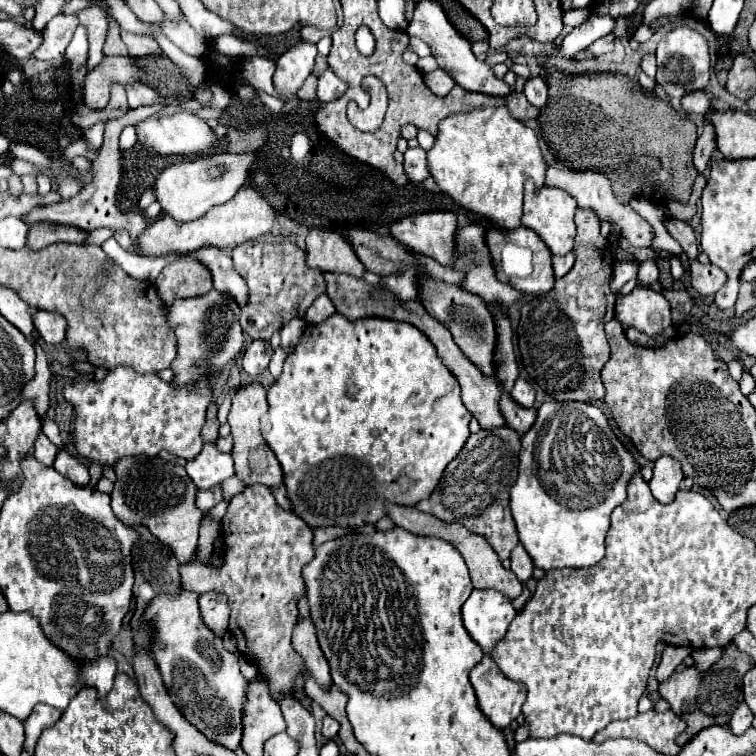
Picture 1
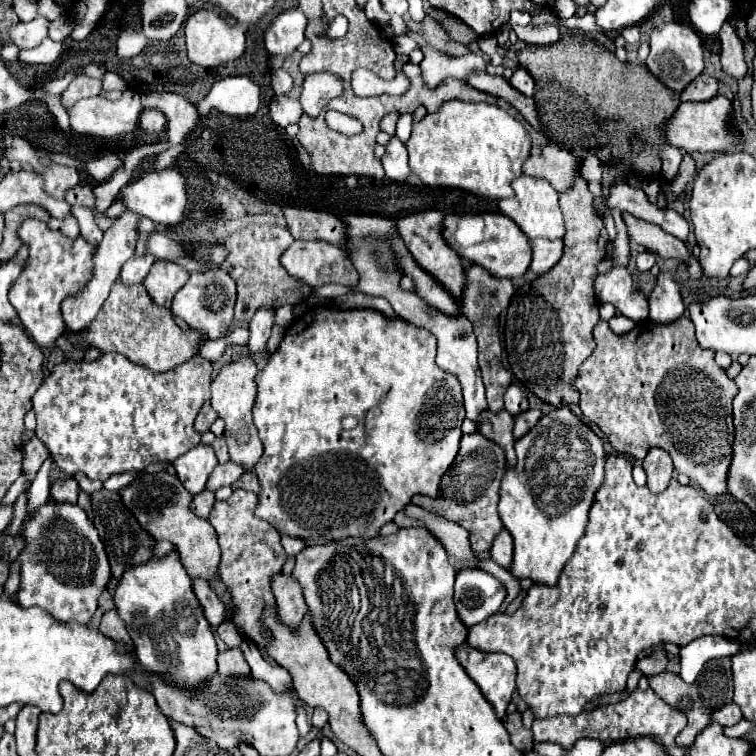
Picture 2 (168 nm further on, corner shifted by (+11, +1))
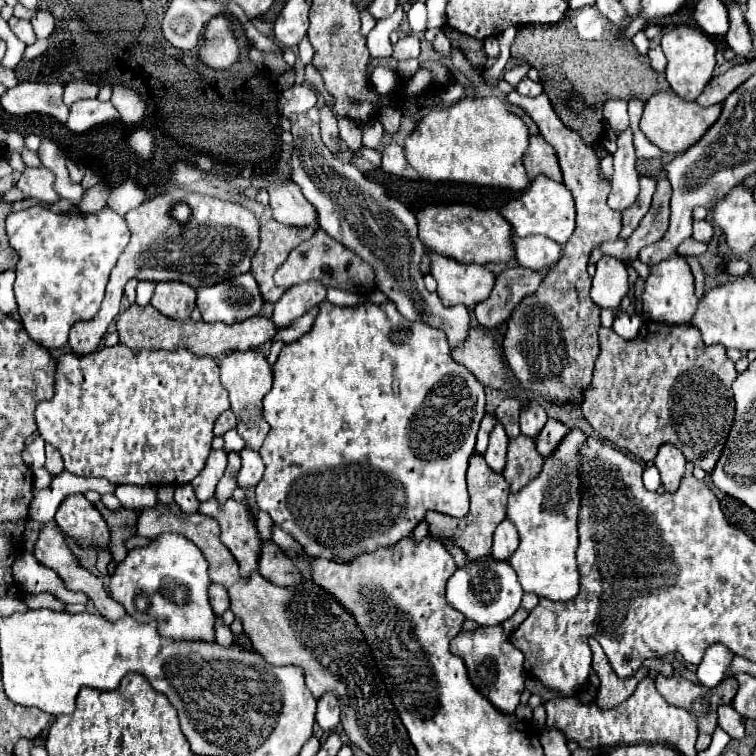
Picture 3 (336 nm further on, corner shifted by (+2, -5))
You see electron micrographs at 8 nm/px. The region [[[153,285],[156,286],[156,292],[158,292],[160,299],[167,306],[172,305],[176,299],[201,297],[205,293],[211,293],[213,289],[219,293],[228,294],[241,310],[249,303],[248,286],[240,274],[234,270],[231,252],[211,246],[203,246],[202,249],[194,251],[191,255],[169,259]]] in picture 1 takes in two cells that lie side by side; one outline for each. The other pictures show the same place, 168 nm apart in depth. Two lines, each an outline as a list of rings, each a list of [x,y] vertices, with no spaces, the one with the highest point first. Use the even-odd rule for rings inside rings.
[[[203,246],[190,256],[200,261],[212,273],[216,291],[232,297],[241,310],[243,310],[243,306],[248,305],[249,289],[244,279],[234,270],[231,252]]]
[[[190,255],[169,259],[153,285],[167,306],[176,299],[201,297],[214,289],[212,273]]]

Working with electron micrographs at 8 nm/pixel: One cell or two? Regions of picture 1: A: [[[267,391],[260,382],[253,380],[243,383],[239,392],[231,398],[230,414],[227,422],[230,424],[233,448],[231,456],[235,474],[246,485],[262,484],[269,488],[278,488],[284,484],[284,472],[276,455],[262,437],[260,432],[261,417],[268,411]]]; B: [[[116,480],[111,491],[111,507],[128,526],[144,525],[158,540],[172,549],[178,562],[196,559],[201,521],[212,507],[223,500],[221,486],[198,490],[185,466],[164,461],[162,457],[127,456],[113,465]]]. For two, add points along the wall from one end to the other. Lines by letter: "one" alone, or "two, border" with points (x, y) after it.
A: one
B: two, border (199, 490), (194, 495), (194, 503), (197, 508), (204, 512)

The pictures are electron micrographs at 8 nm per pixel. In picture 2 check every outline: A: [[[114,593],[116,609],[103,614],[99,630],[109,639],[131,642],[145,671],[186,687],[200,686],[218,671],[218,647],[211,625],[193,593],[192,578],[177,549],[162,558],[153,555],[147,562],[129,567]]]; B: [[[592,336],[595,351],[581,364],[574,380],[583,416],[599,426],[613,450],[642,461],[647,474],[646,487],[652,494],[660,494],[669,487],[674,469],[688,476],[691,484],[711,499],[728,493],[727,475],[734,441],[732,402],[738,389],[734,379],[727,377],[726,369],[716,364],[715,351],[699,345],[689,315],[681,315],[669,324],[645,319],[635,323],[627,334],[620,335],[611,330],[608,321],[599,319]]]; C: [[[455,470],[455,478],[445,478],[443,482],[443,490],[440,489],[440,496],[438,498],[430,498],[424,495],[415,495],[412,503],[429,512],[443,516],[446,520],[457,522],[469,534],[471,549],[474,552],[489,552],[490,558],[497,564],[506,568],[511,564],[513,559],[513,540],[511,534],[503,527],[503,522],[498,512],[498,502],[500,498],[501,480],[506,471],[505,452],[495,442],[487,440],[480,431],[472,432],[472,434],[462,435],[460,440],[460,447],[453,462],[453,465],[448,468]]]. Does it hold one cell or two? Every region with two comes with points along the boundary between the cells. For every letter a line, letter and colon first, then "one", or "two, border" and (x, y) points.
A: two, border (116, 608), (117, 614), (126, 626), (131, 641)
B: two, border (641, 460), (653, 446), (658, 446), (662, 447), (670, 455), (674, 468)
C: two, border (503, 527), (496, 534), (490, 548), (487, 550)

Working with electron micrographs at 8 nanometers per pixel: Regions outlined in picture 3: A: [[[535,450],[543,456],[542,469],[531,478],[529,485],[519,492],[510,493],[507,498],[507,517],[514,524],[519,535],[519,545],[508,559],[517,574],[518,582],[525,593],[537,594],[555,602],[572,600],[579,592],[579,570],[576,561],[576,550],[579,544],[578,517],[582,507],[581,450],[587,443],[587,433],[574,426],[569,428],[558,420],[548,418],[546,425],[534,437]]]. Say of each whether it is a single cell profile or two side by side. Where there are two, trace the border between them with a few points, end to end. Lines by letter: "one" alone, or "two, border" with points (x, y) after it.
A: two, border (569, 429), (550, 453), (543, 457)

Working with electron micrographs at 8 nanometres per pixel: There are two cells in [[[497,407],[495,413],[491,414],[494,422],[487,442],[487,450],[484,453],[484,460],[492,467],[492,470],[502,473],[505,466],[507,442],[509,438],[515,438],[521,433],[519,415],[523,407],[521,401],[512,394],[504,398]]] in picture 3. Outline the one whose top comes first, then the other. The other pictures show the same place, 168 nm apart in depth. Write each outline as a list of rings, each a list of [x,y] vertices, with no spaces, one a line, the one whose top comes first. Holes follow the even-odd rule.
[[[509,394],[497,407],[495,414],[504,425],[504,431],[508,435],[508,439],[520,435],[519,415],[521,409],[523,409],[521,401],[512,394]]]
[[[492,413],[491,417],[494,418],[494,422],[487,442],[487,450],[484,453],[484,460],[492,467],[492,470],[502,473],[509,439],[504,431],[504,425],[498,420],[496,414]]]

